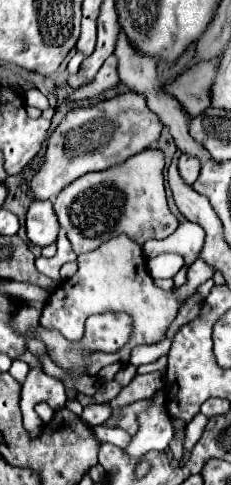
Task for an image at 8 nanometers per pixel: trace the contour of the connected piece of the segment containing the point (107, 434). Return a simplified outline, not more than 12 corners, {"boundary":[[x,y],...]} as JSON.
{"boundary":[[95,426],[93,434],[99,442],[127,448],[131,436],[121,428]]}

